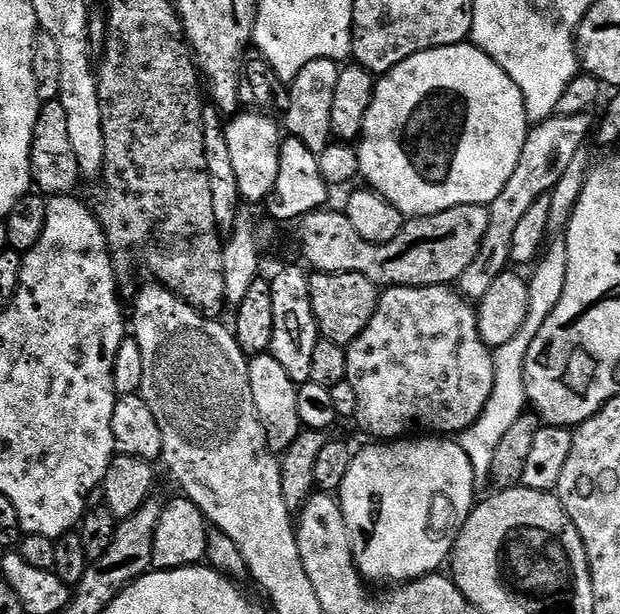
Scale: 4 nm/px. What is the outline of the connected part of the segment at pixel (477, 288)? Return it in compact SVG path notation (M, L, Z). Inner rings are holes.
M555 114L550 119L533 125L526 133L524 150L520 150L520 162L516 162L516 170L512 170L512 178L508 178L504 190L500 194L496 194L496 198L488 205L490 210L488 228L484 233L484 242L480 242L480 254L476 254L476 258L472 258L472 266L468 266L468 270L464 270L464 274L456 281L457 291L467 300L471 302L482 300L484 294L488 294L488 290L492 287L492 282L496 282L496 278L500 278L500 274L511 267L512 237L514 237L520 218L524 218L524 214L532 206L532 202L536 202L536 198L547 195L556 186L556 182L560 182L564 170L568 170L569 164L572 163L572 158L576 158L576 154L583 151L582 143L585 142L586 135L589 132L591 135L592 132L590 119L589 115L560 116Z

